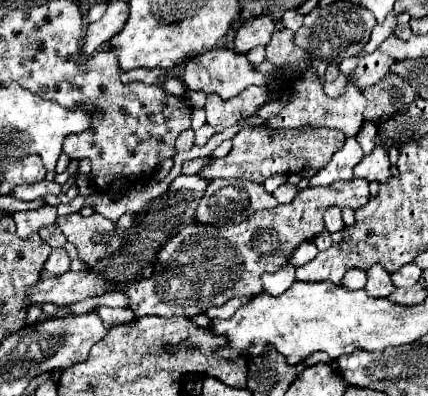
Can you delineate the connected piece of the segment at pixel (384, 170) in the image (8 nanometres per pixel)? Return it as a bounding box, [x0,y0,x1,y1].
[354,147,392,183]

